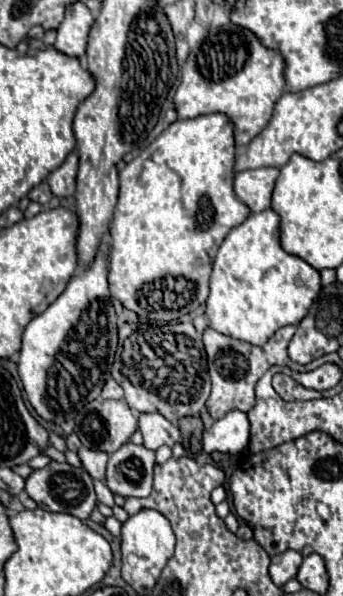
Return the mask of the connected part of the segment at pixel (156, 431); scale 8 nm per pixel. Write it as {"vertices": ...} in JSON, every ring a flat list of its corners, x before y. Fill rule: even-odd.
{"vertices":[[149,413,139,417,139,431,143,433,143,445,151,451,157,451,161,445,173,447,175,443,181,441,179,429,169,423,163,415]]}

